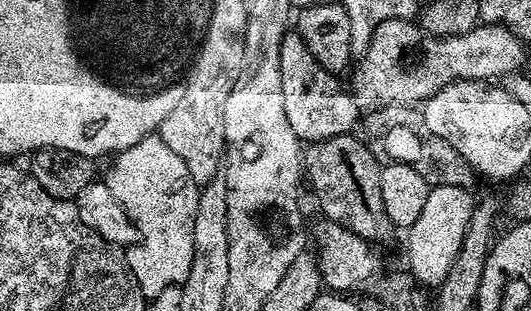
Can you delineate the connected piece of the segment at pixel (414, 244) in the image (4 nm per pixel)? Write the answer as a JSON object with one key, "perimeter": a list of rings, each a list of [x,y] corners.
{"perimeter":[[[430,198],[418,215],[418,220],[414,222],[412,228],[407,229],[408,236],[408,264],[407,271],[411,272],[412,277],[416,279],[417,284],[421,286],[438,286],[442,278],[446,278],[446,270],[450,270],[454,258],[458,258],[458,250],[462,246],[462,238],[466,234],[466,226],[470,222],[473,201],[469,200],[436,200]]]}

